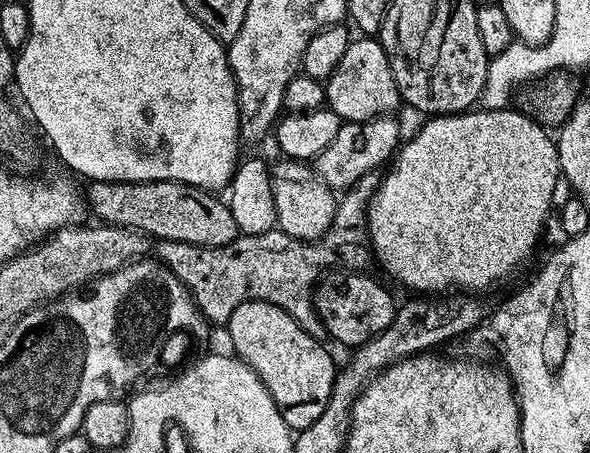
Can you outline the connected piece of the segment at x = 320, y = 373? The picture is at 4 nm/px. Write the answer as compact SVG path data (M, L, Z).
M246 300L233 310L225 331L231 339L234 355L247 363L269 390L273 402L282 412L288 428L298 430L313 426L329 402L337 363L327 353L327 344L313 338L281 306L264 300Z

